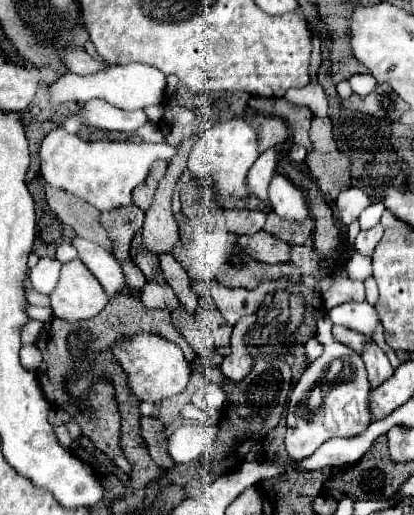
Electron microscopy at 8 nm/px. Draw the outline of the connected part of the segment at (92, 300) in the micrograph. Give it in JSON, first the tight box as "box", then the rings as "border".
{"box":[49,260,109,322],"border":[[[73,260],[61,266],[61,276],[55,290],[49,294],[53,316],[77,322],[97,316],[109,302],[99,280],[83,266],[81,260]]]}

